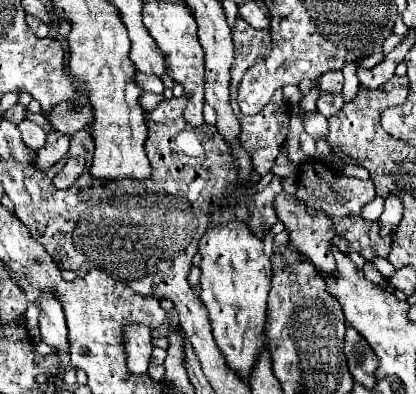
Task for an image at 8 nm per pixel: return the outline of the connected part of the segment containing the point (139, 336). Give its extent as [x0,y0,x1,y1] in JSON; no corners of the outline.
[126,326,152,374]

